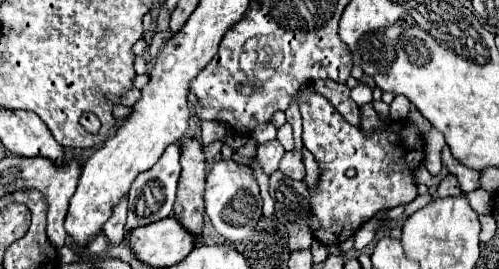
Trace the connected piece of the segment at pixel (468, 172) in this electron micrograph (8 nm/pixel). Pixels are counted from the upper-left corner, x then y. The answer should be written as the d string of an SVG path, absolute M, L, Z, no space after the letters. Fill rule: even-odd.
M448 146L442 148L442 164L446 166L448 172L452 172L458 178L462 192L472 192L472 190L476 190L480 186L480 182L478 182L480 172L458 164L458 160L454 160L454 156L452 156L452 152Z

